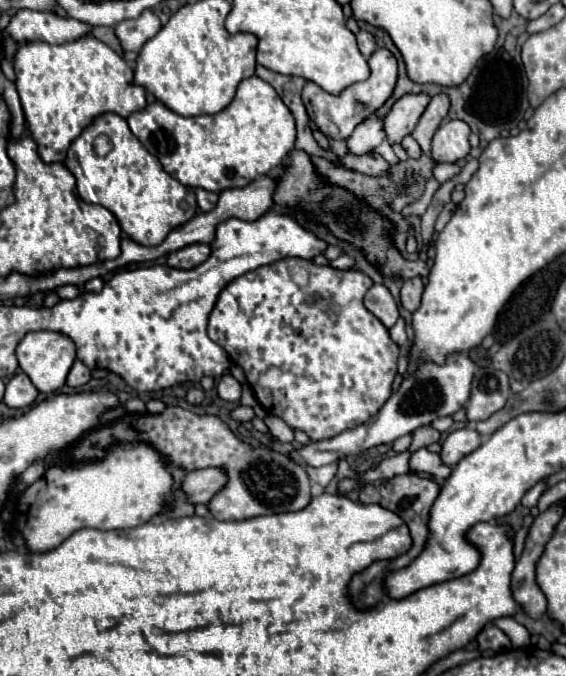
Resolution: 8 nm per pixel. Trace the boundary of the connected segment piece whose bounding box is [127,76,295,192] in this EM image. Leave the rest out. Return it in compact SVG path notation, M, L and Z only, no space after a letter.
M257 76L241 80L231 104L217 114L185 118L169 110L165 104L153 102L143 110L133 112L127 122L139 142L163 164L167 174L175 176L185 186L205 188L209 192L241 188L243 184L253 182L257 176L271 174L275 168L279 168L279 160L283 160L283 156L287 156L295 146L295 118L291 110L283 104L273 86Z

